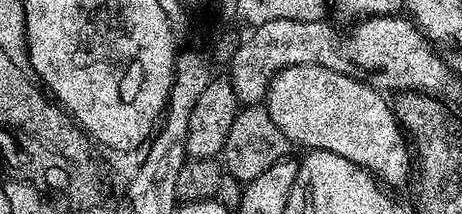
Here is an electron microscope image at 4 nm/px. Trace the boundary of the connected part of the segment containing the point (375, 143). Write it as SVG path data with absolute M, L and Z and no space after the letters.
M288 65L269 81L266 108L278 131L293 146L301 145L304 151L342 155L342 159L350 159L350 163L361 165L381 182L404 181L411 169L413 172L414 153L410 148L409 138L400 122L396 120L395 108L384 97L387 96L367 81L360 81L338 71L330 71L321 65Z

